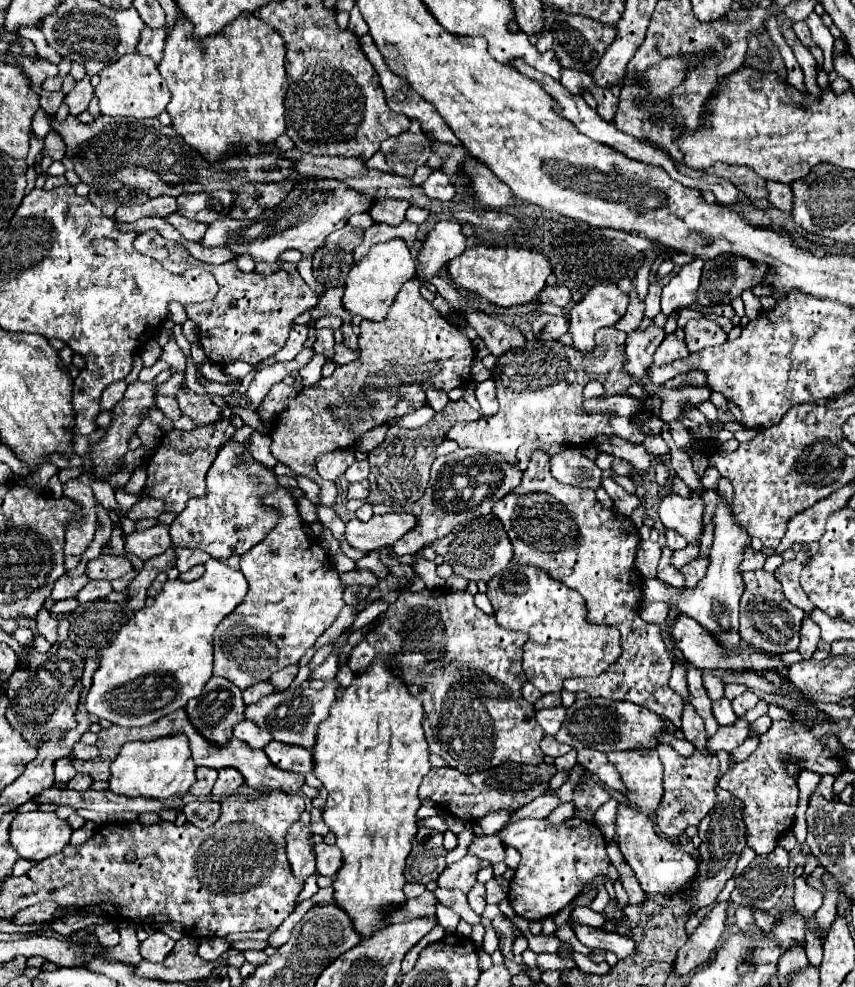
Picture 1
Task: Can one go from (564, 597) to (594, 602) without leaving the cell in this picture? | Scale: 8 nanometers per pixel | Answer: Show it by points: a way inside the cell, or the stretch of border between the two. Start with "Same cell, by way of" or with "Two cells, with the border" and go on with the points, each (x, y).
Two cells, with the border (548, 575), (557, 580), (557, 582), (562, 582), (565, 586), (579, 592), (580, 597), (584, 600), (586, 619), (591, 624), (611, 625)

